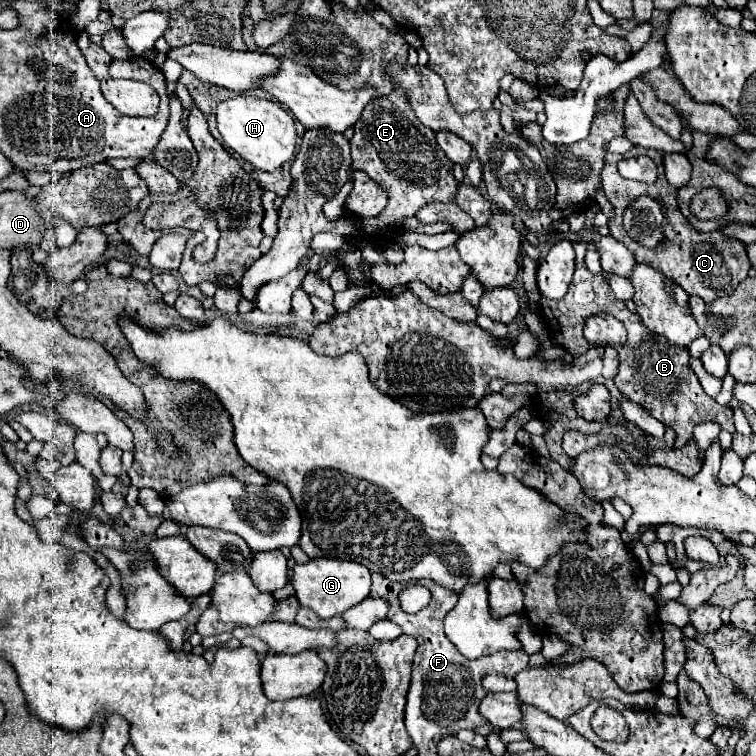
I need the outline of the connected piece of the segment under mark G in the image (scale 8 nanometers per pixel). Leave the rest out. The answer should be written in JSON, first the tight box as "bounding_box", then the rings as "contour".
{"bounding_box":[293,557,371,619],"contour":[[[319,557],[319,559],[311,559],[305,565],[295,565],[293,571],[295,571],[293,573],[295,597],[299,599],[301,607],[307,607],[307,609],[315,611],[321,619],[329,619],[333,615],[345,613],[353,605],[361,603],[371,591],[371,573],[369,573],[369,569],[355,563],[355,561]]]}

